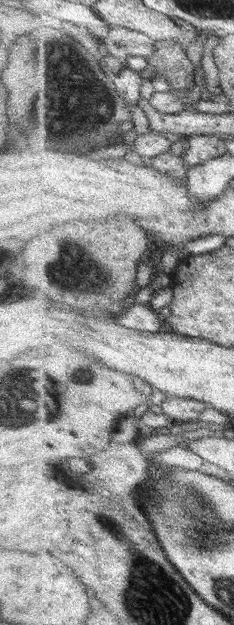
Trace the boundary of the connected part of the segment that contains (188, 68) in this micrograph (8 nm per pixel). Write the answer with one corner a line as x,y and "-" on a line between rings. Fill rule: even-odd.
157,41
157,51
148,58
156,76
165,76
173,86
172,92
180,94
196,86
196,66
186,53
185,46
174,41

